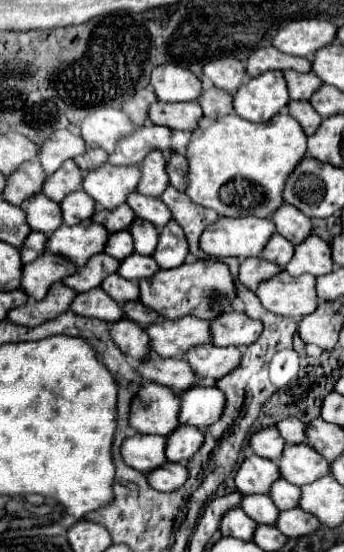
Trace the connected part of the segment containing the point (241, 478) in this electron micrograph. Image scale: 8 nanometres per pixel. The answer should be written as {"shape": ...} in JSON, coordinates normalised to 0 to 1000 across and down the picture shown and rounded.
{"shape":[[[727,824],[703,835],[686,853],[686,882],[703,897],[727,893],[779,893],[785,879],[814,864],[814,850],[797,835],[762,832],[750,824]]]}

